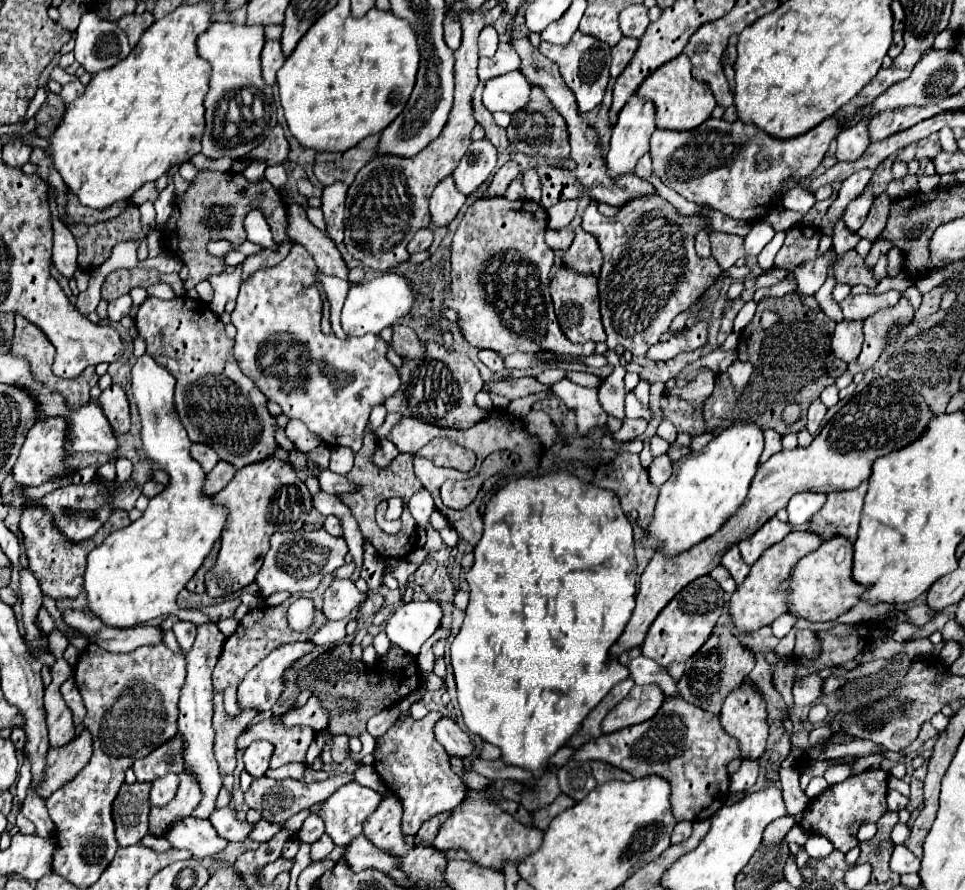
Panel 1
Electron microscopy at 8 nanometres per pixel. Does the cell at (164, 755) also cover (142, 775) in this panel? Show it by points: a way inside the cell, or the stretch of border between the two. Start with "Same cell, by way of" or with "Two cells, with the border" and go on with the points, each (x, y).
Same cell, by way of (149, 765)

